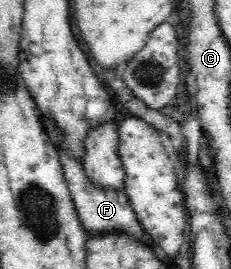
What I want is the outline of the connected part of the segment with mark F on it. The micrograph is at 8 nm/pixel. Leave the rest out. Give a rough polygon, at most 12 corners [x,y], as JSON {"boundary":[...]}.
{"boundary":[[45,114],[67,187],[86,234],[120,231],[154,246],[125,189],[104,190],[64,147]]}

